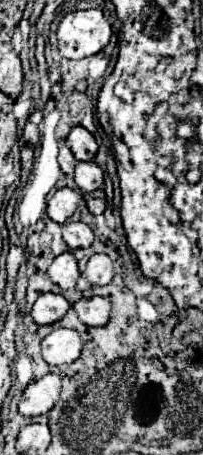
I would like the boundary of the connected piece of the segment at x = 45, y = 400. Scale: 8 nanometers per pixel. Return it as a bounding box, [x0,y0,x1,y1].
[18,374,62,416]

